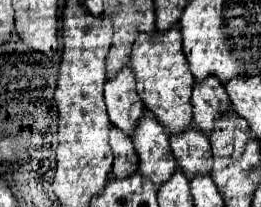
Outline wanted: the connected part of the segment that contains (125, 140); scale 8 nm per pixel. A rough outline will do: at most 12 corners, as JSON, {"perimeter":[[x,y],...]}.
{"perimeter":[[110,130],[116,180],[138,170],[130,136]]}

